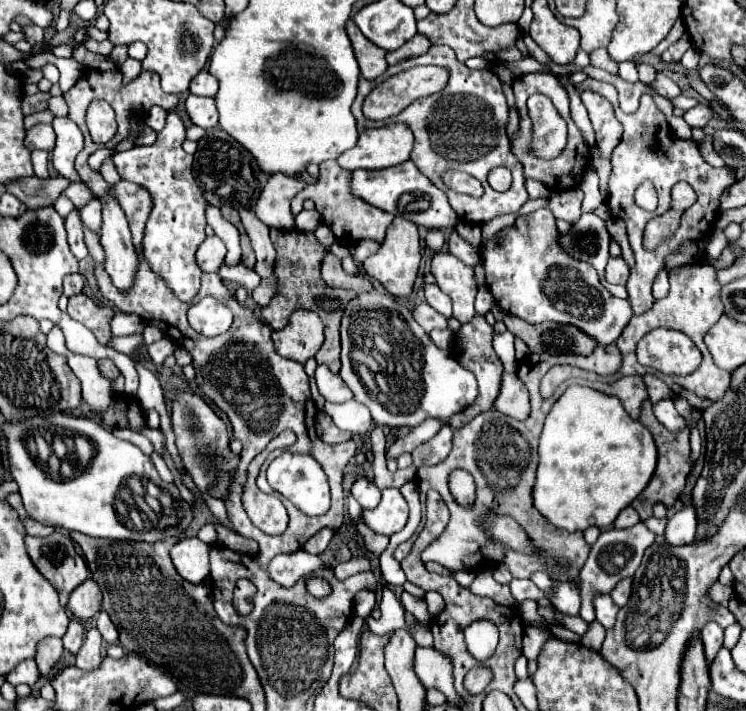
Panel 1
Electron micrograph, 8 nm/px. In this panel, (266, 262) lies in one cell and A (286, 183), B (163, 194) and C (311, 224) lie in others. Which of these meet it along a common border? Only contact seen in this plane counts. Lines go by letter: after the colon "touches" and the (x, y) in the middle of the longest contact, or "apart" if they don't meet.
A: touches (256, 202)
B: touches (197, 181)
C: apart

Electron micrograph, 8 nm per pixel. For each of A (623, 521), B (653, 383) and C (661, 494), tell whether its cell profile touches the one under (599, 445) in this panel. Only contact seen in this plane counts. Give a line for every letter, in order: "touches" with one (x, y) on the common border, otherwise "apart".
A: touches (618, 514)
B: apart
C: touches (656, 457)

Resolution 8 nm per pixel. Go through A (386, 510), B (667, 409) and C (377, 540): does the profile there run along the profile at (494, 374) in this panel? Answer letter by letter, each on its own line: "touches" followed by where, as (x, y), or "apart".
A: apart
B: apart
C: apart

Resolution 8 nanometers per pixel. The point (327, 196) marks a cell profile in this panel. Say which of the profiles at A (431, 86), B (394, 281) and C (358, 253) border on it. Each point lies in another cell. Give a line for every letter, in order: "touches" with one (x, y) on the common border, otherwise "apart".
A: apart
B: touches (386, 230)
C: touches (363, 239)

